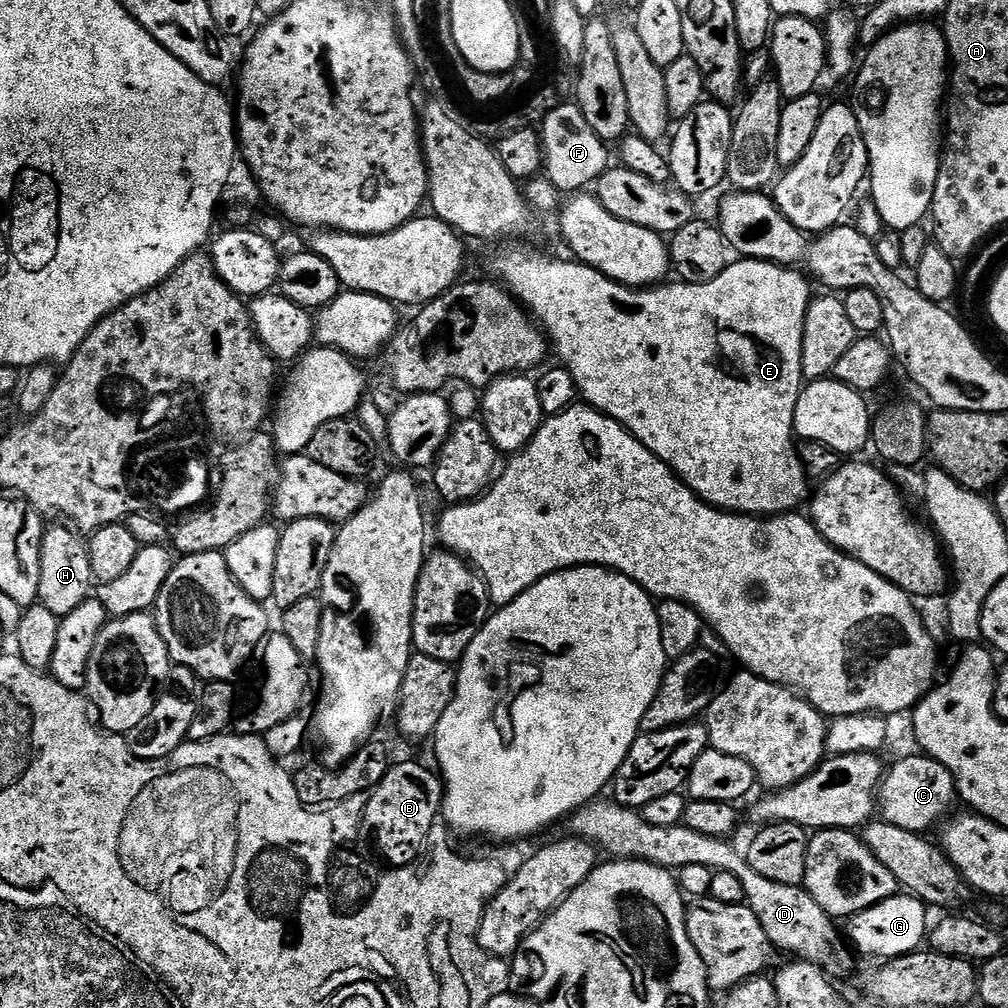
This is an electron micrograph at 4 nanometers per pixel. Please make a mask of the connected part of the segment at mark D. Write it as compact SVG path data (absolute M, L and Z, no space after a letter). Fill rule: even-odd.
M597 798L591 804L584 804L567 817L567 831L579 840L589 840L601 853L609 852L609 857L618 860L645 860L660 868L679 870L686 866L706 866L717 872L729 872L742 881L744 899L750 910L762 922L766 938L773 949L789 952L789 957L808 960L824 970L848 968L852 964L853 953L846 947L842 932L836 929L837 921L814 902L808 889L798 885L783 885L758 874L750 866L743 851L736 852L732 842L718 840L687 826L666 828L650 826L635 808L624 808L615 799Z

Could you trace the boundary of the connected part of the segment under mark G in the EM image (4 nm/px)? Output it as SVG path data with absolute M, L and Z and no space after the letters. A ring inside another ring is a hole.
M897 894L886 898L882 902L878 902L878 906L870 906L866 910L862 910L858 914L847 917L846 924L848 924L848 932L846 928L846 940L849 945L857 953L861 952L864 956L882 956L883 961L890 961L896 959L898 956L909 956L911 952L917 951L921 947L920 944L925 943L926 937L930 932L930 919L928 920L928 912L930 913L929 905L924 901L919 900L916 896L911 894Z

